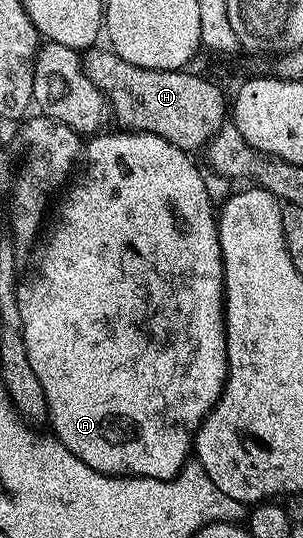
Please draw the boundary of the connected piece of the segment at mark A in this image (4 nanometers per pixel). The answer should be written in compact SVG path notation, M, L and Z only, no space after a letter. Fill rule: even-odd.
M117 129L114 135L105 134L98 133L84 144L81 172L79 167L64 188L61 204L53 215L53 224L49 232L48 227L44 232L45 243L38 242L32 248L33 268L26 279L24 276L23 285L17 288L19 317L23 317L23 341L27 345L27 361L31 361L35 377L39 377L49 406L48 426L53 426L52 434L68 451L104 475L174 479L190 458L197 428L209 416L209 410L217 404L221 390L225 388L225 266L221 260L217 221L214 212L181 211L181 198L200 200L203 191L197 185L181 188L181 171L173 167L175 149L163 141L163 137L124 129Z

